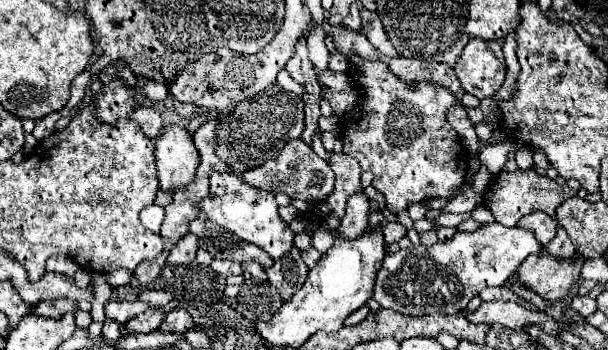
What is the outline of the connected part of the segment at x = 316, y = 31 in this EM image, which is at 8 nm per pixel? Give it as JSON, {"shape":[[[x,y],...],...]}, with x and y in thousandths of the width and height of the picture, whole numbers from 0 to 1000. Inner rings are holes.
{"shape":[[[515,80],[512,86],[512,103],[505,109],[505,143],[508,143],[508,171],[515,183],[515,200],[518,200],[518,217],[525,229],[525,206],[528,200],[538,200],[538,183],[541,183],[541,143],[535,131],[535,109],[531,109],[531,86],[528,80]]]}

